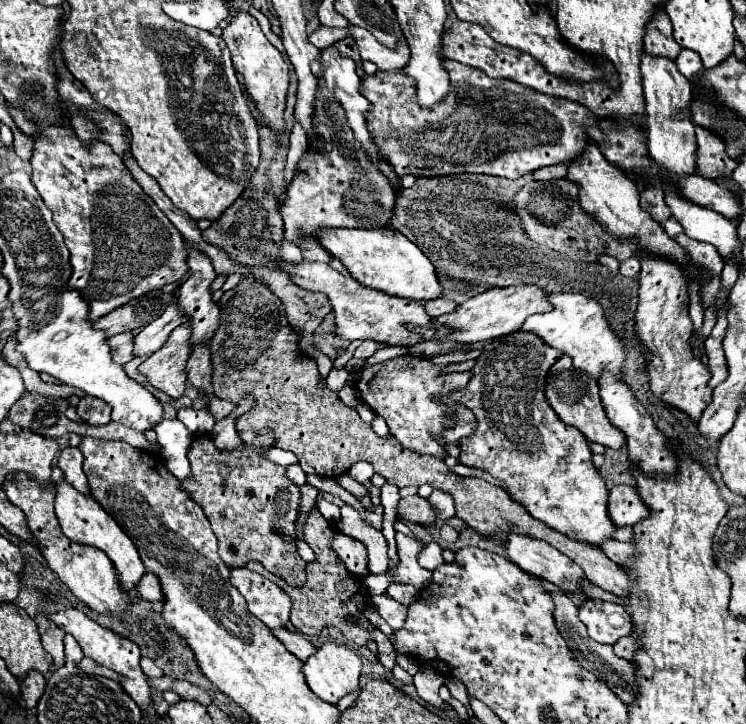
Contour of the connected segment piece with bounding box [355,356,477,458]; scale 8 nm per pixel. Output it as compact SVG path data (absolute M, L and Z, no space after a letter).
M399 356L381 364L375 364L371 368L367 368L359 382L355 384L355 388L359 390L359 396L363 402L367 402L371 406L371 410L375 414L379 414L391 434L409 450L415 450L419 454L431 454L435 458L445 458L445 450L439 446L437 440L431 438L431 434L439 434L443 436L447 442L457 444L461 438L471 436L471 432L475 432L475 416L471 416L471 410L467 410L465 406L457 406L455 410L455 428L445 430L443 422L445 422L445 412L443 412L443 404L439 402L443 394L449 394L449 390L457 390L463 388L469 378L471 372L461 372L461 374L439 374L443 366L433 366L427 358L417 358L417 356Z

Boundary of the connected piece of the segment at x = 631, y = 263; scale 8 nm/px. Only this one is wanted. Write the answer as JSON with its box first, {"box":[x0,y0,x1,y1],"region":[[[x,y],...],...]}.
{"box":[619,256,640,277],"region":[[[635,256],[619,263],[620,273],[625,277],[636,277],[640,271],[640,268],[640,262]]]}

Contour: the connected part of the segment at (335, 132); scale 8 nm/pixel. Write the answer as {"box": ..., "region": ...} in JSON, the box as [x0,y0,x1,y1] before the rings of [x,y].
{"box":[281,78,397,242],"region":[[[317,78],[313,132],[317,142],[299,158],[293,182],[287,186],[287,200],[281,208],[285,222],[285,238],[299,242],[299,230],[313,232],[317,228],[383,228],[393,216],[397,192],[395,186],[371,164],[361,142],[349,128],[343,106],[333,92]]]}

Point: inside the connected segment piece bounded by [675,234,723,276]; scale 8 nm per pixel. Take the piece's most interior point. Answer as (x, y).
(699, 252)

